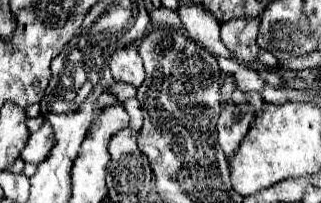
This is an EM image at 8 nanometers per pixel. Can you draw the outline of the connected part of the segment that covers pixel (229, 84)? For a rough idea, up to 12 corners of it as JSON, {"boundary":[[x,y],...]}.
{"boundary":[[231,73],[223,77],[221,101],[231,103],[235,91],[235,77]]}

